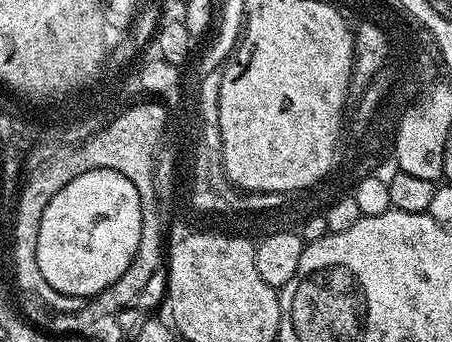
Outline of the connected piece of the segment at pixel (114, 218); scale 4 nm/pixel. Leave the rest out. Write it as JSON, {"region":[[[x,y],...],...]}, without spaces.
{"region":[[[98,168],[97,170],[89,170],[85,174],[81,174],[77,178],[73,178],[73,182],[69,182],[61,190],[57,190],[57,194],[53,194],[53,198],[49,202],[49,206],[45,206],[45,214],[41,214],[41,226],[37,230],[37,266],[41,270],[41,278],[45,278],[45,282],[49,282],[49,286],[53,286],[53,290],[61,290],[61,294],[69,294],[70,296],[82,296],[84,298],[94,298],[99,292],[105,289],[113,282],[117,282],[121,278],[121,274],[130,268],[130,264],[137,254],[138,242],[141,240],[142,232],[142,210],[141,198],[138,197],[138,188],[133,181],[117,170],[112,168]]]}

